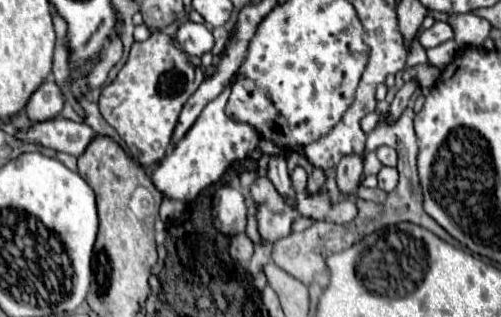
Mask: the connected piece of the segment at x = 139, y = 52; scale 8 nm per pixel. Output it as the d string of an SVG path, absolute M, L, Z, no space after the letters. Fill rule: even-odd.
M153 31L149 39L131 45L127 63L113 83L101 89L99 111L125 141L139 165L153 165L165 157L181 107L199 87L197 81L201 83L197 71L199 67L191 65L189 57L171 43L169 35Z

